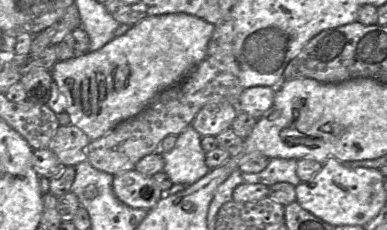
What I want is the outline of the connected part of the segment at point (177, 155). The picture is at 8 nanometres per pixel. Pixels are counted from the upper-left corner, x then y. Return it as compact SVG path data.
M190 124L177 136L175 147L162 154L165 162L163 172L173 184L190 186L210 171L205 162L206 152L201 147L201 138Z

